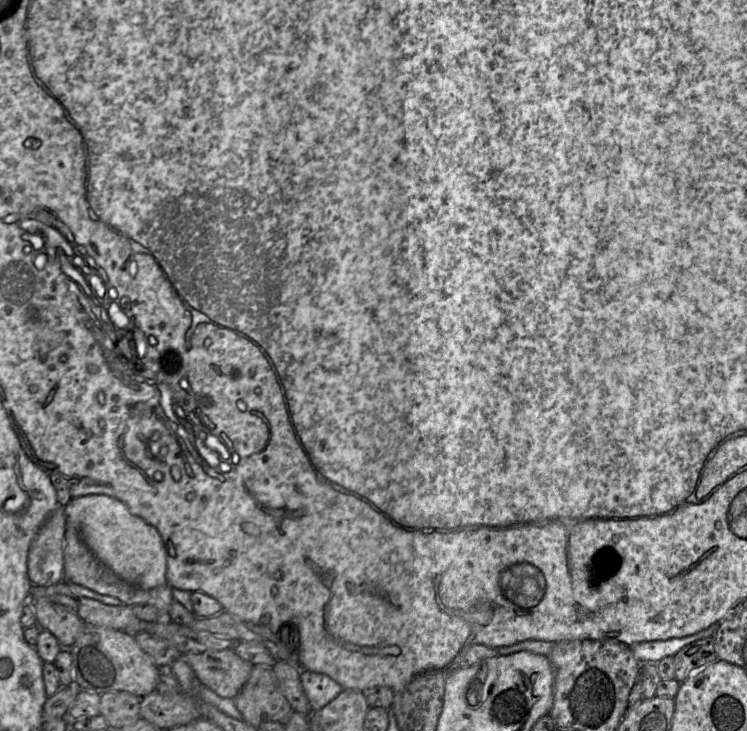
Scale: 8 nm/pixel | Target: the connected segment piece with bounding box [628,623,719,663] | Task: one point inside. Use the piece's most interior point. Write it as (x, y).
(652, 651)

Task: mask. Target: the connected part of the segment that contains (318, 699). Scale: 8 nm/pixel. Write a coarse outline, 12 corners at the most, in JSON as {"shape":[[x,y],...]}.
{"shape":[[301,670],[312,712],[344,690],[329,676]]}

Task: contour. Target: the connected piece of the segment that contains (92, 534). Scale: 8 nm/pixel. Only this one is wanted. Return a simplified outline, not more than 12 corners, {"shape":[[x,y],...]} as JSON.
{"shape":[[72,498],[66,524],[124,582],[166,580],[158,530],[120,499]]}

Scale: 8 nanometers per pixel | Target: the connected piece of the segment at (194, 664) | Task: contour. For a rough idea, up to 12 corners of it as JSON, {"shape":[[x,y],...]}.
{"shape":[[230,648],[182,657],[198,682],[239,694],[254,666]]}

